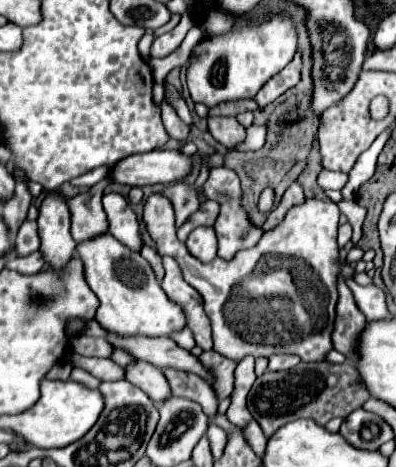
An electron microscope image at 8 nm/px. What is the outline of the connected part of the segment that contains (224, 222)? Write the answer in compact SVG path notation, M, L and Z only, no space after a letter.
M212 168L208 180L202 186L202 194L207 199L216 200L220 204L220 214L216 218L216 236L218 236L218 256L222 258L232 258L238 250L252 248L258 238L264 234L260 226L256 226L248 212L242 206L242 188L240 188L240 178L236 176L234 170L228 168Z

